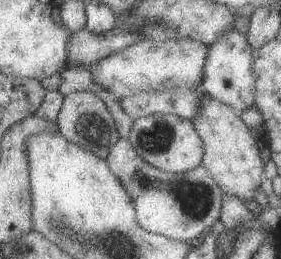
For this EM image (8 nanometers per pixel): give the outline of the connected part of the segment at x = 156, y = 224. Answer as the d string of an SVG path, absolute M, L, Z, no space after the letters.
M119 138L106 160L133 201L139 225L148 232L191 242L201 233L208 232L220 219L223 190L205 166L200 164L179 174L163 171L139 157L129 138Z

